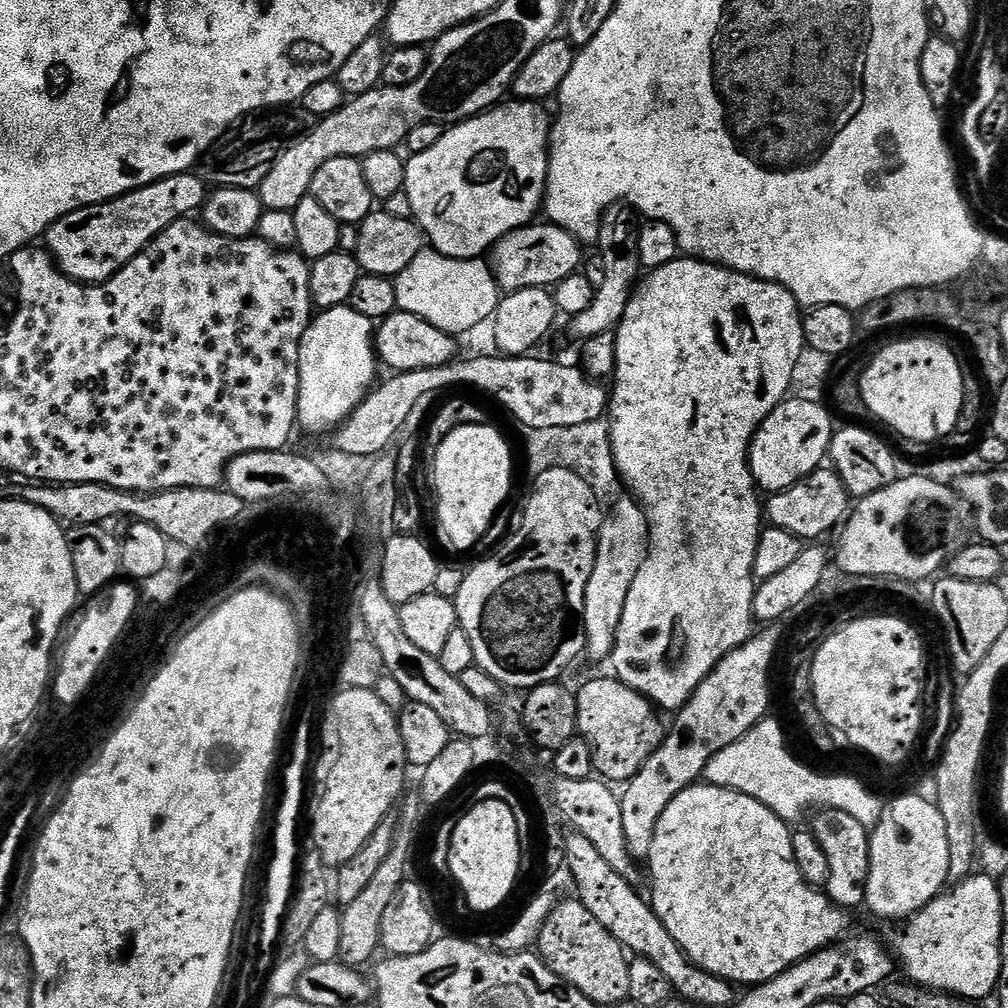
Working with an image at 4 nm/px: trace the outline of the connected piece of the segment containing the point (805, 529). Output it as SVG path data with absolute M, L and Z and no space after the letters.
M821 466L785 492L773 492L766 500L766 516L771 527L794 534L801 542L816 542L831 528L839 529L850 512L850 497L842 478L828 466Z

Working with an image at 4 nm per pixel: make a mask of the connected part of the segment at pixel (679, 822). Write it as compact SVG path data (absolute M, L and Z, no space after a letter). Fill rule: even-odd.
M697 782L682 790L682 794L678 794L678 798L674 798L674 802L670 802L666 810L662 810L662 818L658 818L658 830L654 830L654 846L650 846L650 854L646 861L646 867L652 871L650 903L658 914L662 926L670 930L674 942L678 942L678 946L688 955L692 963L718 978L727 980L733 986L741 986L740 984L755 986L774 979L800 960L814 955L815 952L821 952L830 944L835 944L849 931L847 930L849 913L833 904L821 889L813 888L811 884L805 882L798 862L794 862L792 834L793 829L785 820L778 818L778 814L771 812L762 802L741 792L735 792L732 788L720 788L717 784L707 782Z

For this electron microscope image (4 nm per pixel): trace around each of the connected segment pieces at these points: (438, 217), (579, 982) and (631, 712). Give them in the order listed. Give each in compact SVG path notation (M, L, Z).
M517 99L508 103L501 102L487 112L451 125L430 150L407 157L403 192L410 198L413 217L427 243L443 256L459 260L483 257L508 232L533 223L541 211L548 181L552 120L544 113L543 103Z
M561 899L557 903L556 909L546 918L538 937L540 959L546 966L550 966L550 970L554 970L554 974L558 974L558 978L562 978L570 986L574 986L582 994L586 994L586 998L590 998L602 1006L625 1003L630 990L629 953L610 934L610 930L606 930L606 926L602 926L602 922L598 922L598 918L594 918L594 914L590 914L590 910L586 910L586 906L580 904L579 899L571 899Z
M608 676L588 680L578 688L576 731L586 746L590 746L596 767L595 775L613 785L623 786L634 778L634 774L638 774L646 758L658 750L666 735L666 724L660 721L661 713L644 695L621 680Z

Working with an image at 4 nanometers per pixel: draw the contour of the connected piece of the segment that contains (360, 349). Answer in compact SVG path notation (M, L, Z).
M351 306L323 309L308 325L300 343L300 393L296 414L301 429L324 432L344 423L377 383L374 322Z

